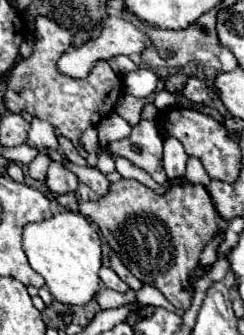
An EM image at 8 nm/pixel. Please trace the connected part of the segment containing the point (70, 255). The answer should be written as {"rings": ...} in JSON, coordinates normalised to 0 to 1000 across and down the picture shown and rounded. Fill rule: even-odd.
{"rings":[[[234,633],[201,657],[94,681],[94,746],[127,800],[184,830],[225,896],[258,907],[357,907],[406,866],[414,716],[398,681],[324,633]]]}

